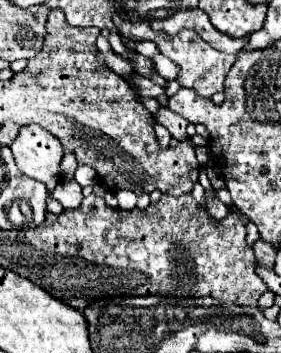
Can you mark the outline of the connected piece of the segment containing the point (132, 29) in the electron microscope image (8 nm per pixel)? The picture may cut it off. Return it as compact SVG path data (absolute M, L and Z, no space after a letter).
M120 20L120 22L118 22L118 30L120 30L120 34L132 36L132 38L136 38L136 40L152 40L152 42L156 42L158 48L160 48L160 52L180 66L180 76L178 76L180 86L194 88L200 96L206 96L206 98L210 98L212 94L224 90L226 72L228 72L230 66L234 64L236 56L224 54L224 52L220 52L220 50L214 50L214 48L208 46L208 42L204 42L196 32L192 32L192 30L182 30L182 32L178 32L176 36L170 38L170 36L166 36L164 32L154 32L146 22L128 22L128 20Z

